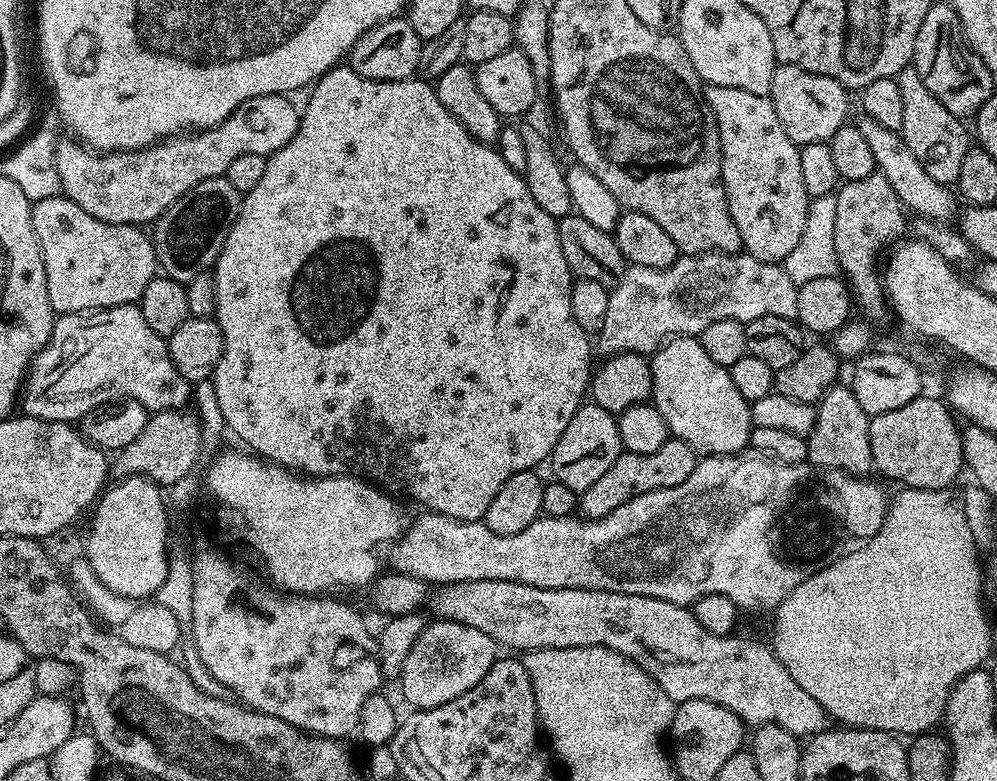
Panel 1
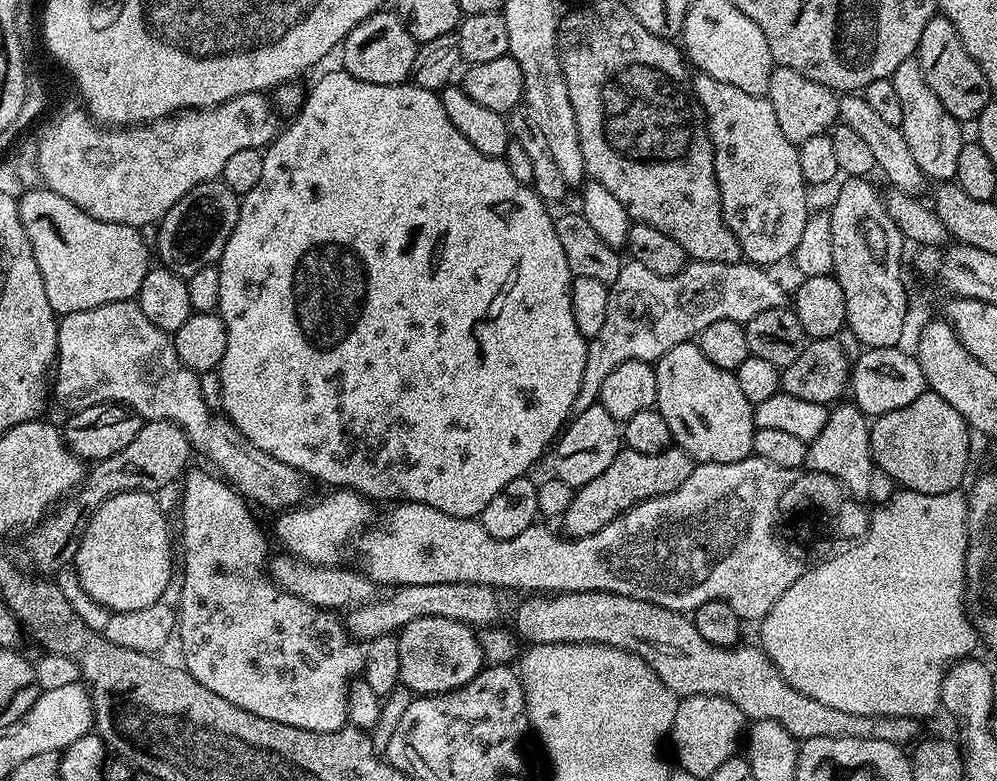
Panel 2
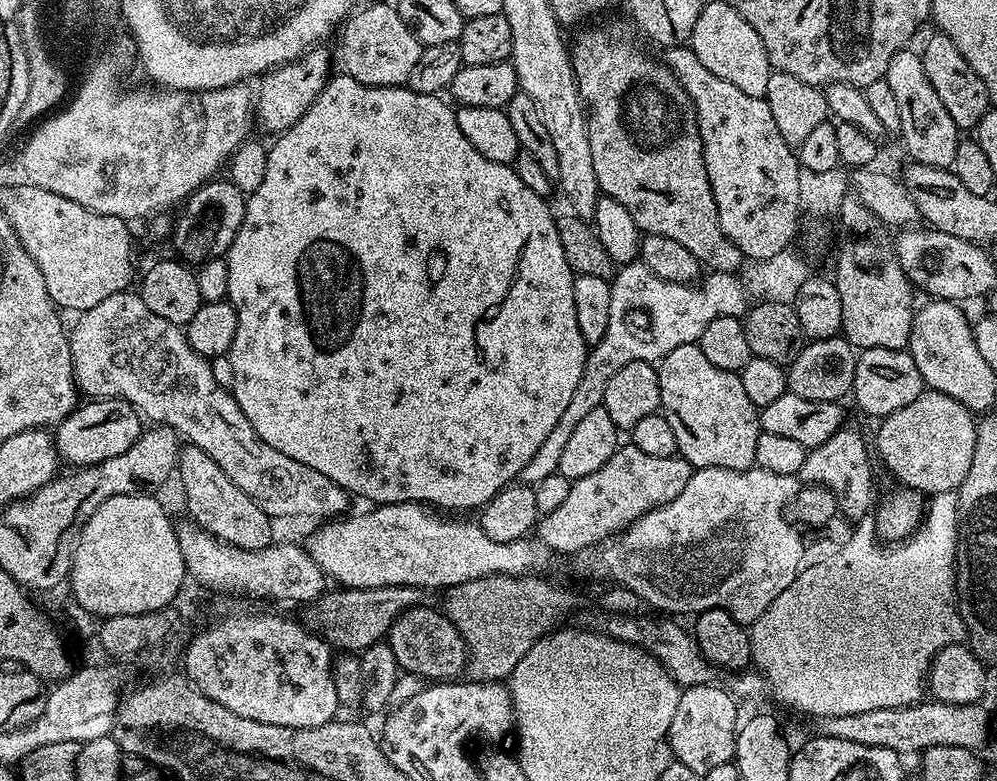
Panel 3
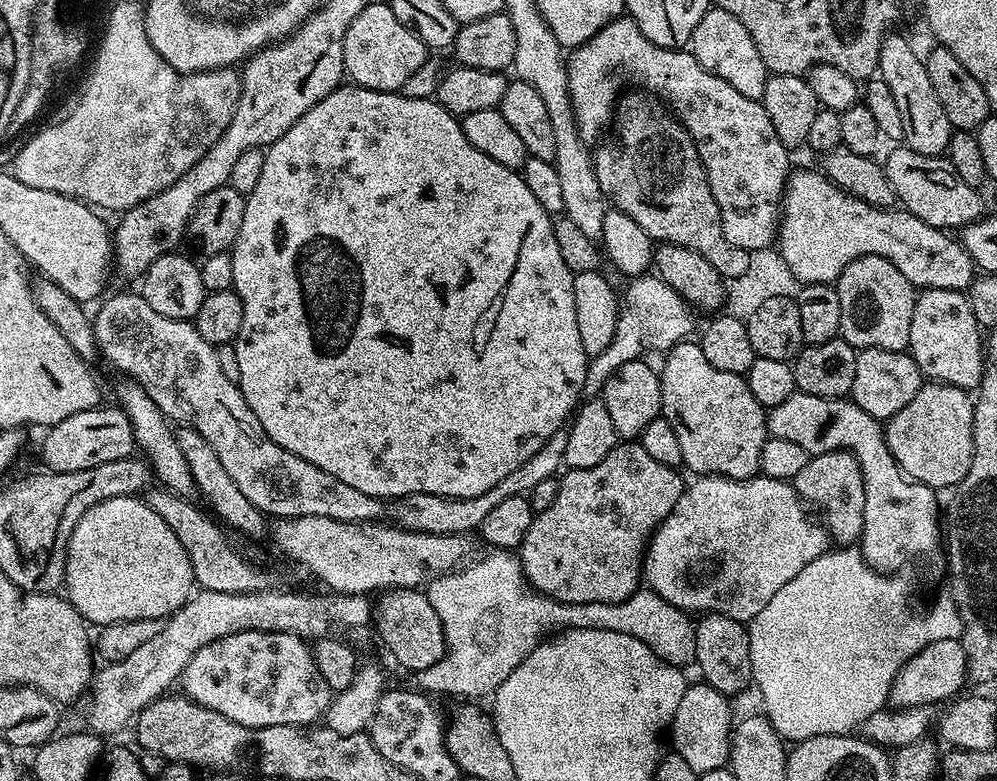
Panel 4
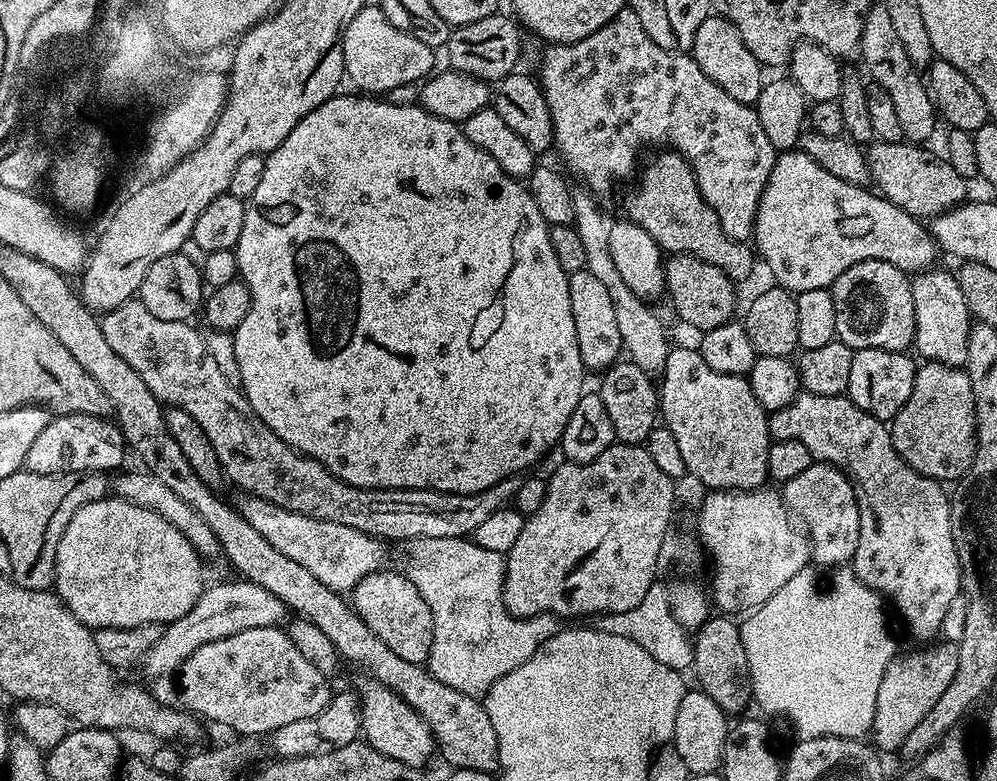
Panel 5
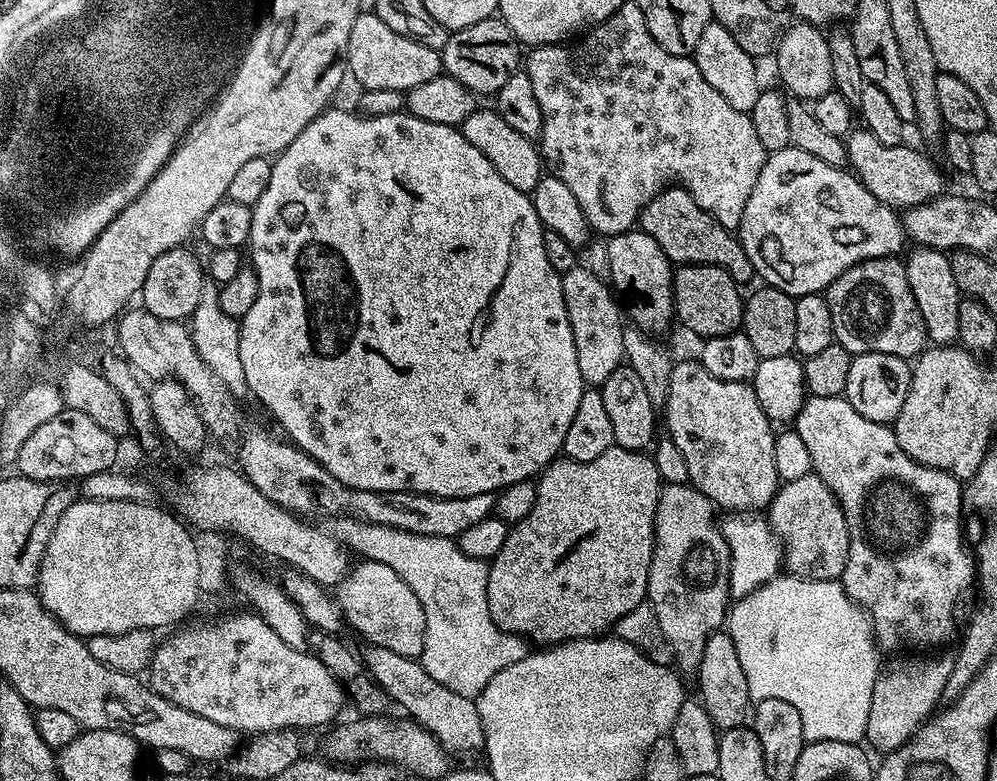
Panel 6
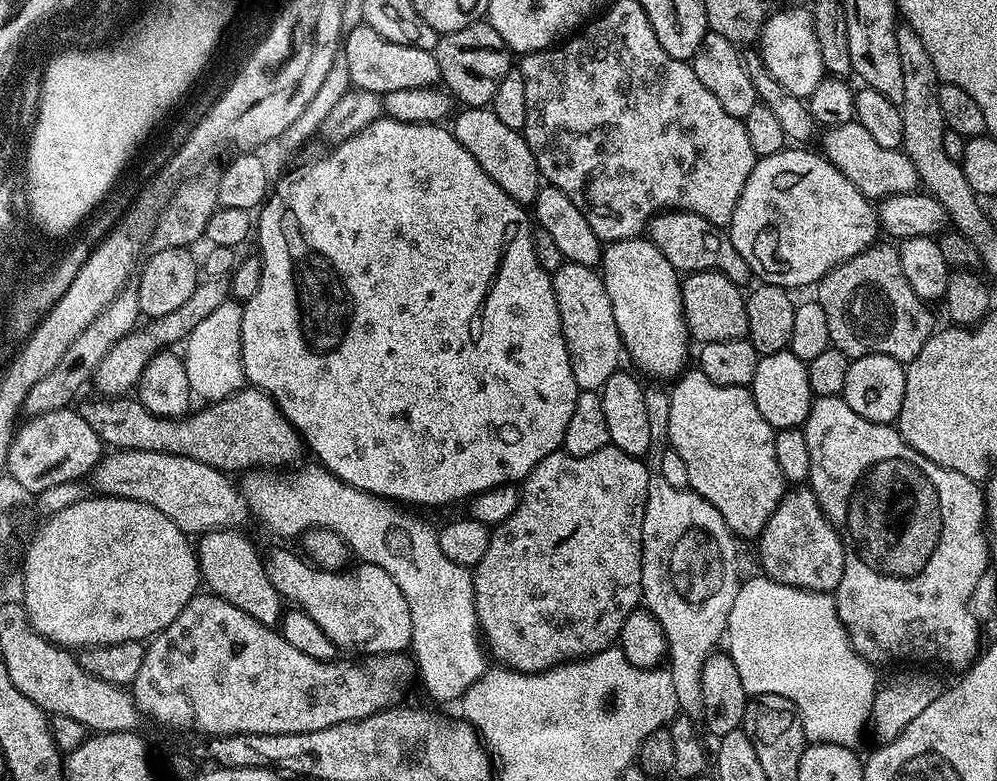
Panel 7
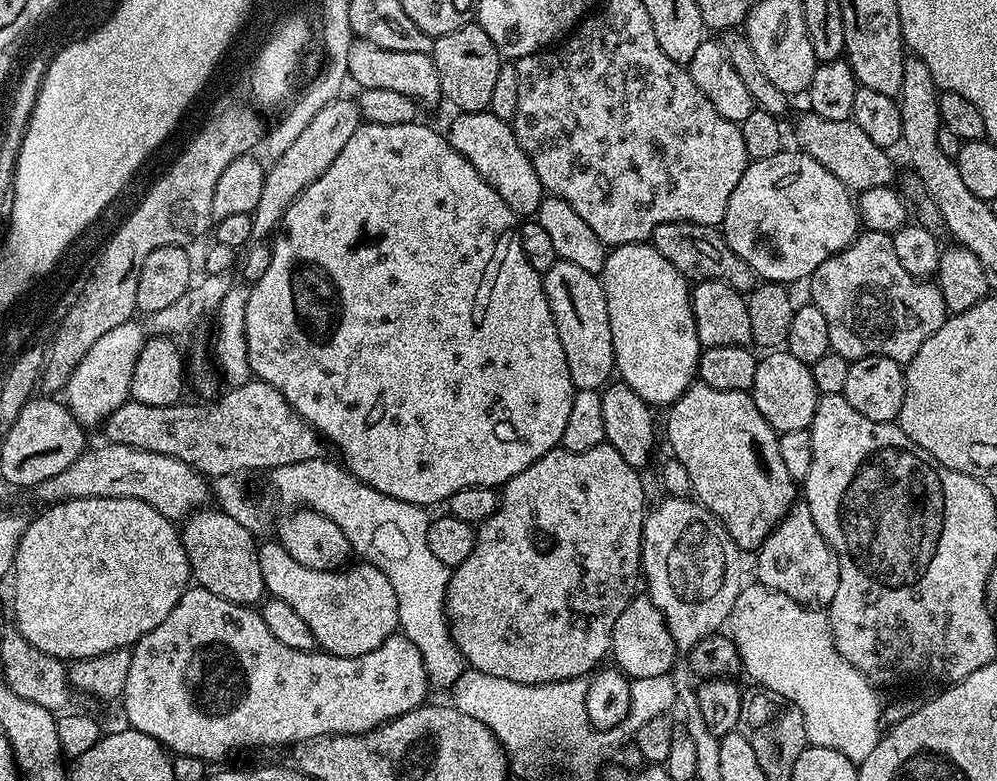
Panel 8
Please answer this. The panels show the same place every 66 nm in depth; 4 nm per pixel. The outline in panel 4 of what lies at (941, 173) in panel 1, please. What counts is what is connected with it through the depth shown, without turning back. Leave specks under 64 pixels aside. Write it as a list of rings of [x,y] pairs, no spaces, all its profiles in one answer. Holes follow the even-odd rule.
[[[895,34],[885,36],[878,54],[878,76],[894,93],[902,118],[903,143],[907,148],[918,154],[944,156],[948,143],[953,138],[954,129],[950,118],[946,118],[946,110],[942,110],[942,102],[938,102],[938,94],[934,94],[934,86],[930,86],[930,74],[926,74],[922,56],[912,52],[906,37]]]

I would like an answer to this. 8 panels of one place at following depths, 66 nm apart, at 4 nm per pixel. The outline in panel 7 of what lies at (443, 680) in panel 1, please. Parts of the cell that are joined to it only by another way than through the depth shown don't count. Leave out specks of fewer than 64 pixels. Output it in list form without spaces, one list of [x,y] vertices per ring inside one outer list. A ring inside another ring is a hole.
[[[272,548],[263,557],[266,578],[285,601],[301,608],[318,624],[330,642],[336,644],[337,649],[353,648],[356,654],[369,656],[383,656],[385,652],[404,652],[412,642],[412,623],[410,622],[410,606],[406,606],[406,598],[402,598],[402,590],[398,590],[394,578],[386,574],[373,564],[357,563],[357,568],[349,567],[339,572],[325,572],[315,566],[303,564],[288,548]]]

